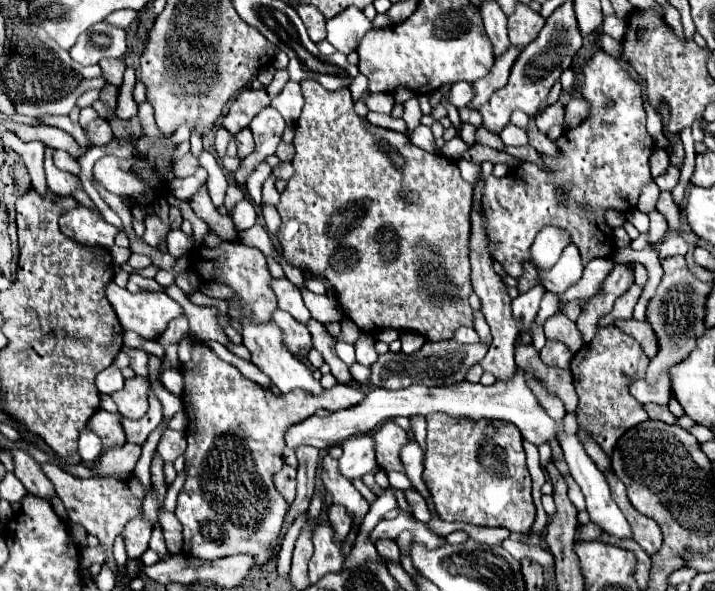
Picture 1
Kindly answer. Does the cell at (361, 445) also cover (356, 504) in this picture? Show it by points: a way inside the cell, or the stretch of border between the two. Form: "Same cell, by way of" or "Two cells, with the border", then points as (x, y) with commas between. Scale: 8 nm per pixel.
Two cells, with the border (338, 460), (339, 470), (341, 471), (341, 474), (351, 481)

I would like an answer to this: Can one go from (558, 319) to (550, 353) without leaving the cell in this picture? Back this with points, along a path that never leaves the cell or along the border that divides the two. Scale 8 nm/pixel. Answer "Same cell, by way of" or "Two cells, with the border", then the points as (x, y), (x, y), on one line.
Two cells, with the border (547, 339), (558, 340), (559, 342), (562, 342), (563, 344), (565, 344), (565, 346), (568, 346), (568, 349), (572, 353), (574, 353)

